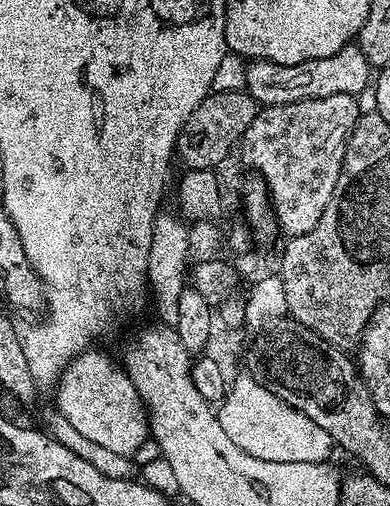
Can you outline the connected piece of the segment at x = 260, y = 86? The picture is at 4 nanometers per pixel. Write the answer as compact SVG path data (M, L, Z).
M355 42L346 44L337 50L337 54L329 54L329 58L317 58L304 64L285 66L268 60L251 60L248 65L245 91L260 106L326 98L331 94L358 97L359 92L368 88L373 80L372 66Z

